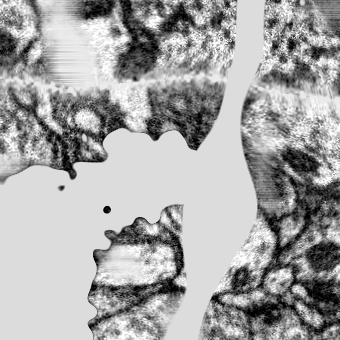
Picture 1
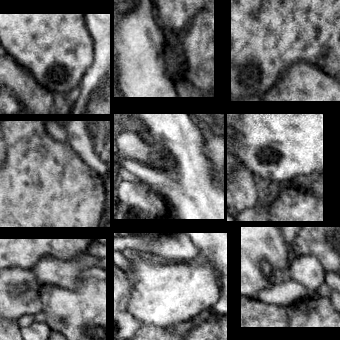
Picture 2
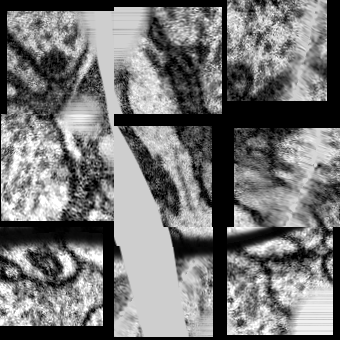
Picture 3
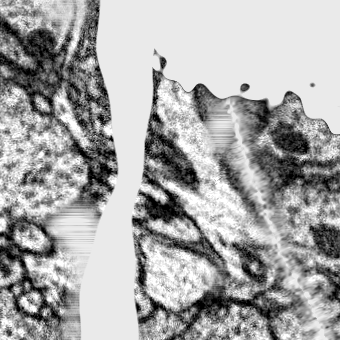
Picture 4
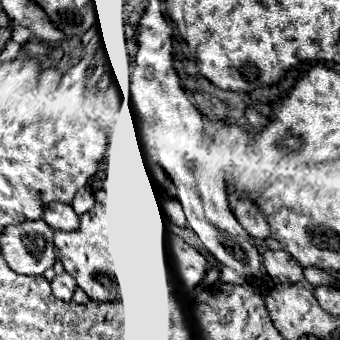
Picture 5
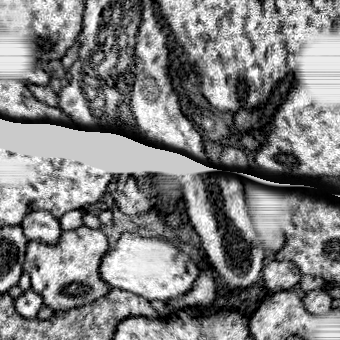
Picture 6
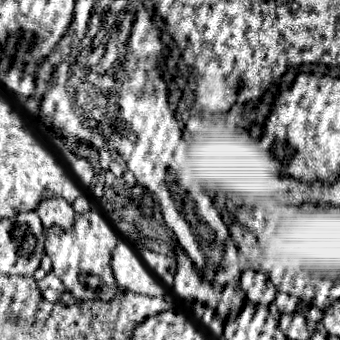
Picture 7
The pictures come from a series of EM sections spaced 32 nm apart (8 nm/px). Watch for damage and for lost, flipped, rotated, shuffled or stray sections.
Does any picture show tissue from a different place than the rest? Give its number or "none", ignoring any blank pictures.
none

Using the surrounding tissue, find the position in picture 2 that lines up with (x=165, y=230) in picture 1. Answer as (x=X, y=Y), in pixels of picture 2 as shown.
(x=202, y=248)

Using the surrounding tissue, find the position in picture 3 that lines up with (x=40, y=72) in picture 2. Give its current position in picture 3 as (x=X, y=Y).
(x=40, y=60)

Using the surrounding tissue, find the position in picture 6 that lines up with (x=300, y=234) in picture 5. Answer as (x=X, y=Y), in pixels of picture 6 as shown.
(x=314, y=246)

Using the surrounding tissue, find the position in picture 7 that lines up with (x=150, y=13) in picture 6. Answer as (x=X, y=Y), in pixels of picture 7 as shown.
(x=145, y=9)

